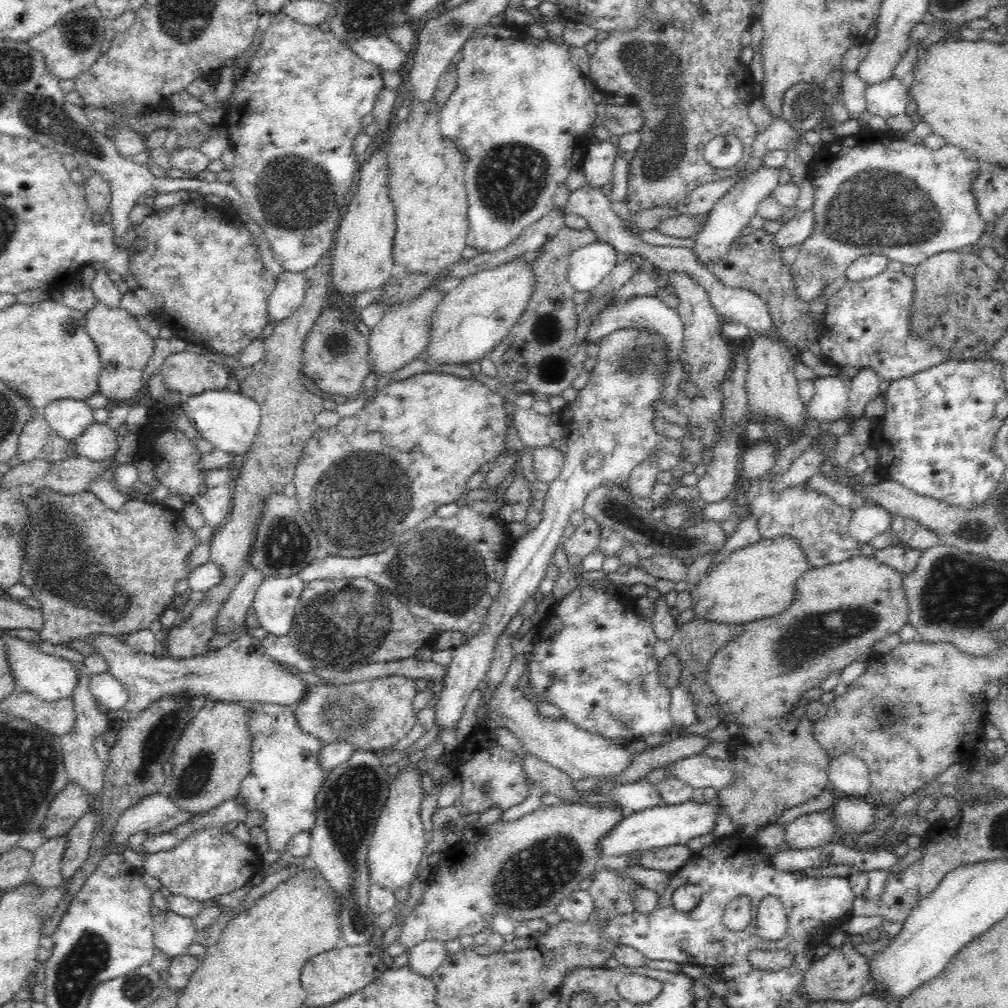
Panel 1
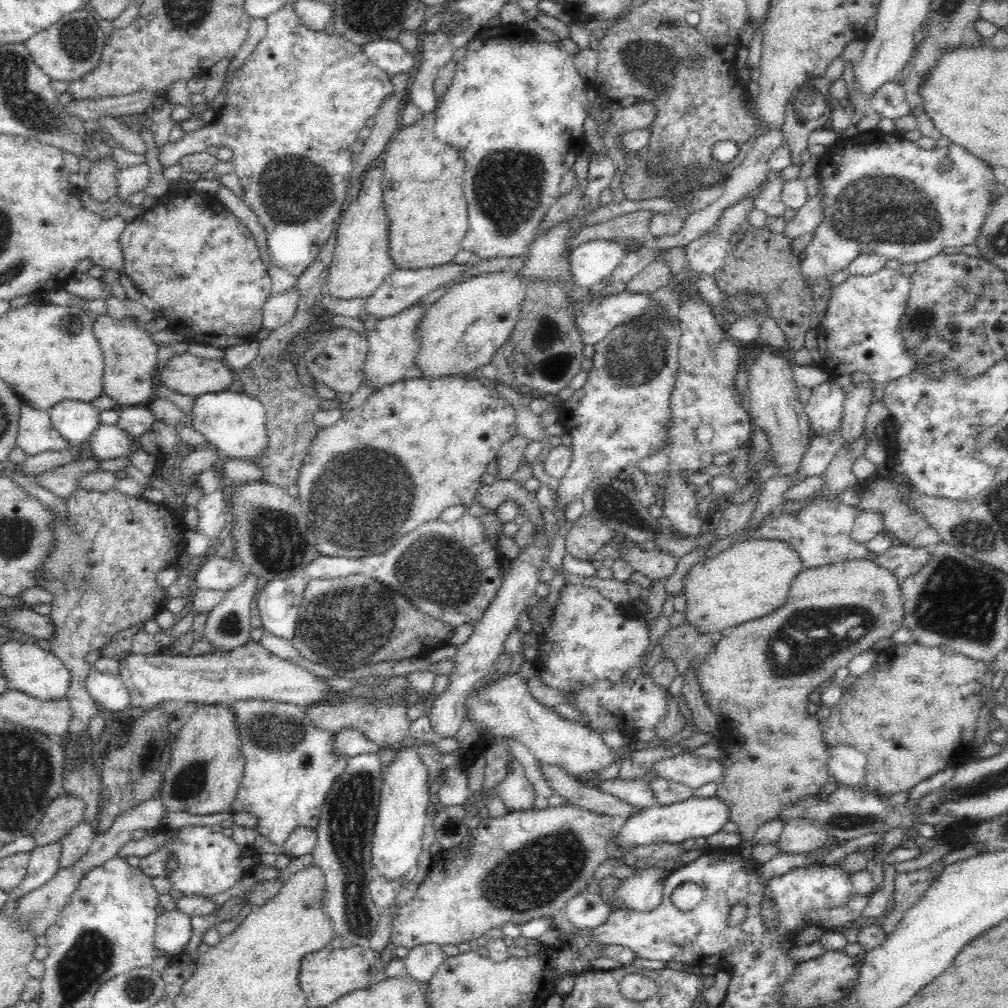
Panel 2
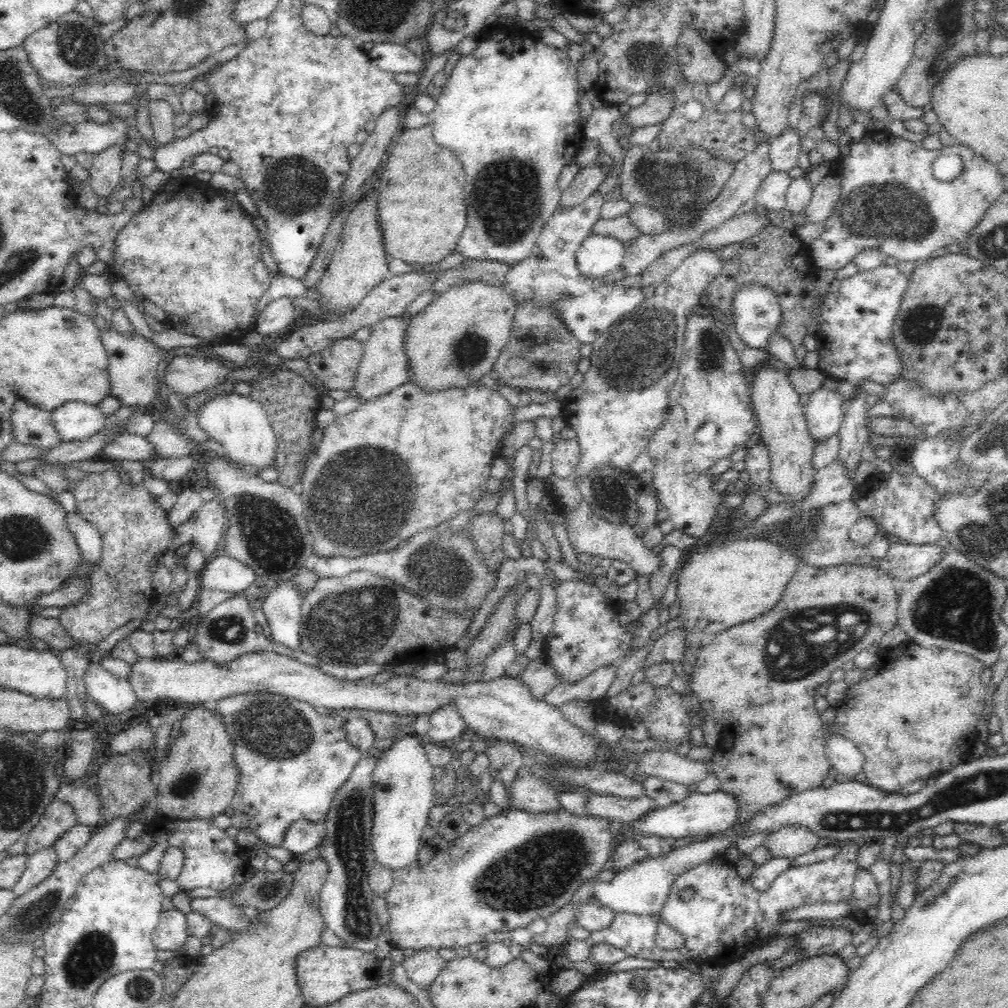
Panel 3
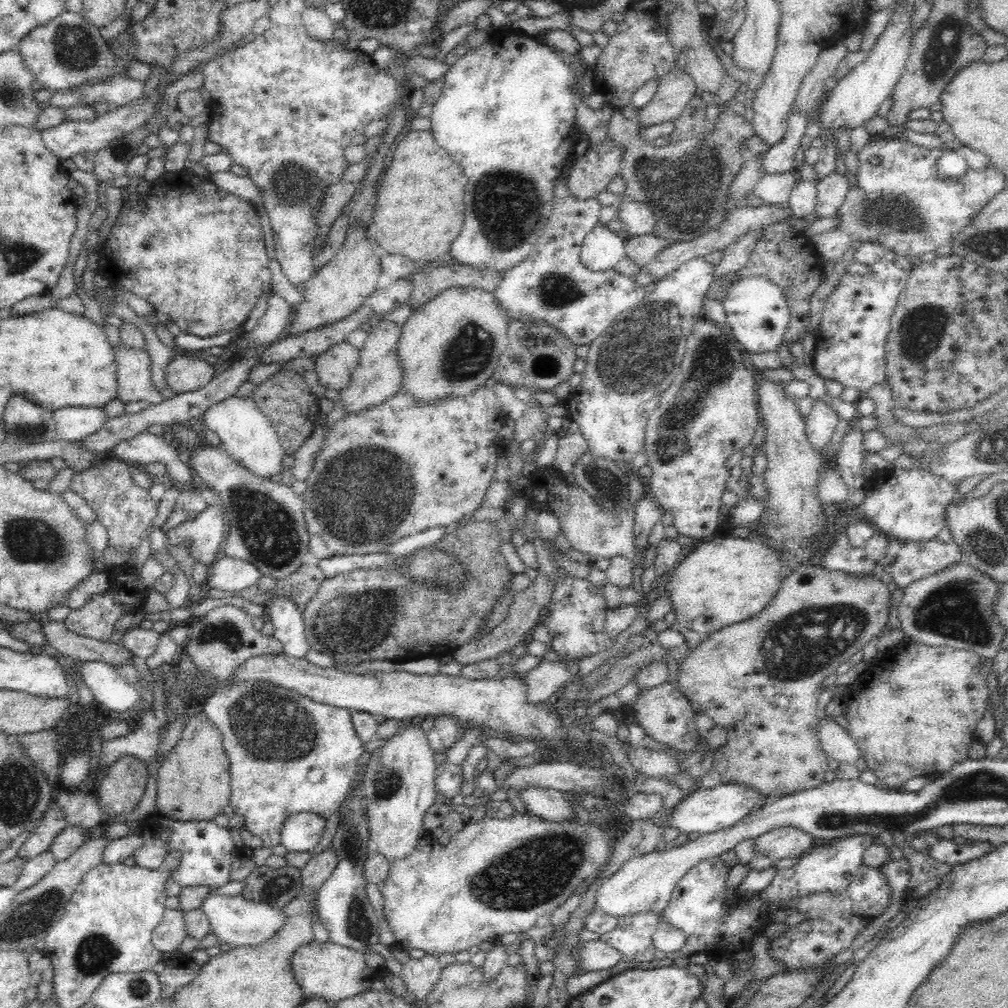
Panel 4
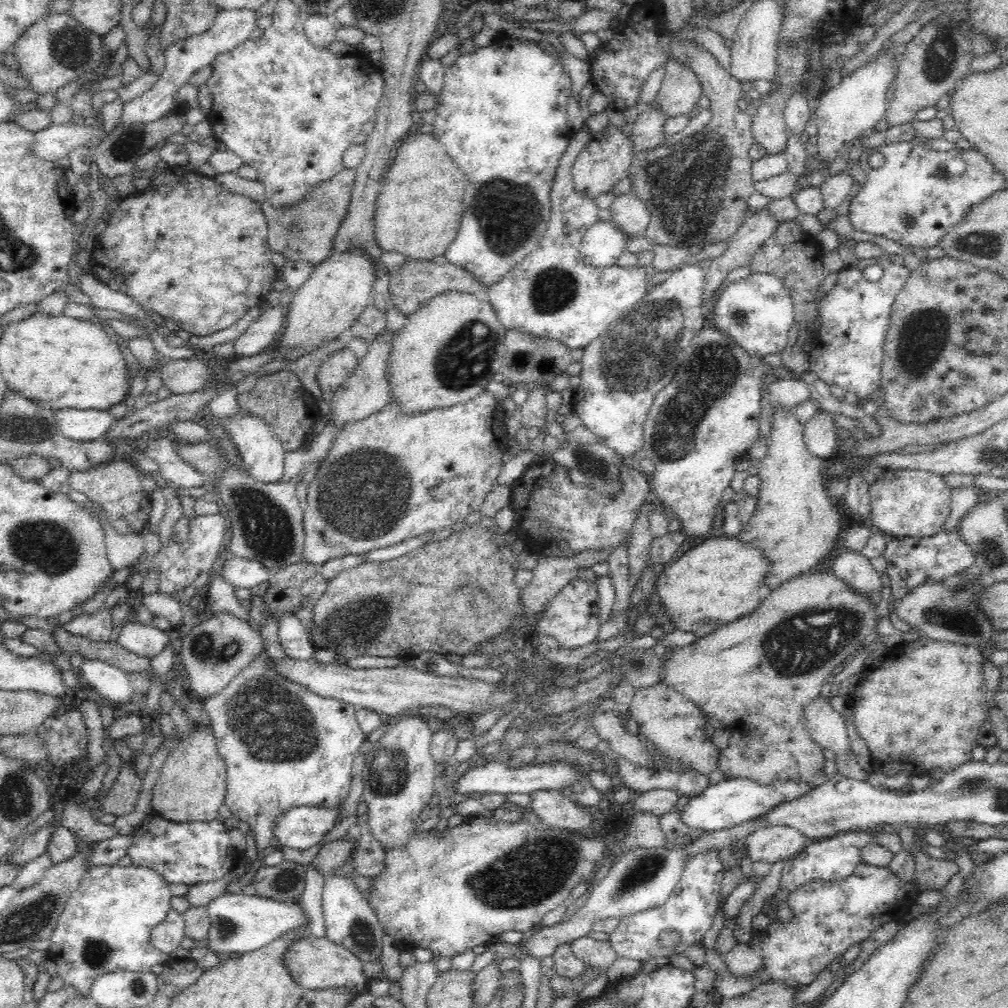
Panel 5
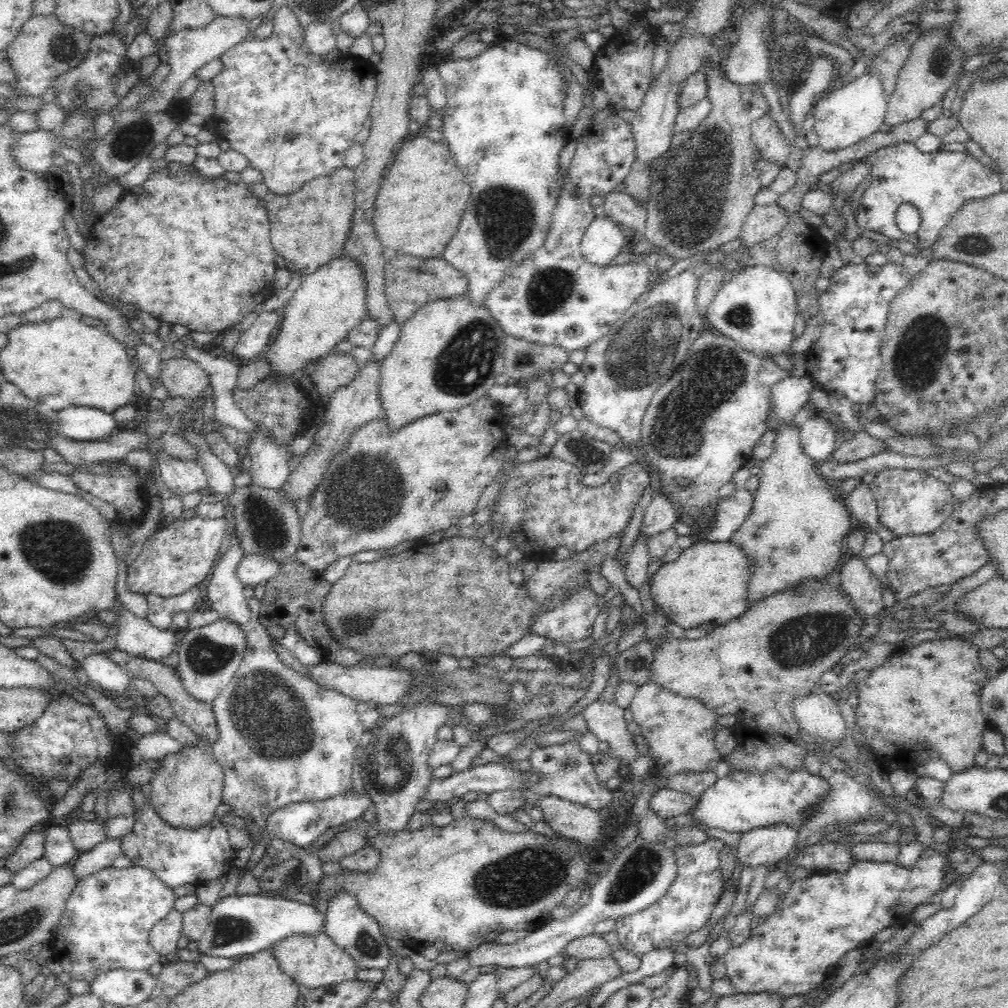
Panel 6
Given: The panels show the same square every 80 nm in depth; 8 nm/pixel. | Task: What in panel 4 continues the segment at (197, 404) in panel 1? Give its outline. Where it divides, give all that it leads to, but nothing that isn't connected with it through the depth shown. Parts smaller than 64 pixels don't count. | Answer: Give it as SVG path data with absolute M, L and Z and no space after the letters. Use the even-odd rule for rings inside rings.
M232 395L212 404L200 417L207 430L214 432L221 441L220 448L234 461L256 476L269 478L279 474L283 468L283 449L268 418L249 397Z

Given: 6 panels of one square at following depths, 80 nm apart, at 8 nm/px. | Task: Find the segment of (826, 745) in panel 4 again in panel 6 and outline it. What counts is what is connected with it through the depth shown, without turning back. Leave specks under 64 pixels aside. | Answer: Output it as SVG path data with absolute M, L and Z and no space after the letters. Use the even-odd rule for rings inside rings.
M827 689L794 701L793 711L800 728L819 742L839 745L848 731Z

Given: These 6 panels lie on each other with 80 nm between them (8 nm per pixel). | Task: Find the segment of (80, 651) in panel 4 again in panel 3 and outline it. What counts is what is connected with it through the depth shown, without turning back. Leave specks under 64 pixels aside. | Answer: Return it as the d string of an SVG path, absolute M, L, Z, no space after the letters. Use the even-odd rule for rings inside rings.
M31 610L28 616L26 631L28 634L40 638L56 651L74 646L74 639L64 631L58 617L42 617L37 614L36 610Z

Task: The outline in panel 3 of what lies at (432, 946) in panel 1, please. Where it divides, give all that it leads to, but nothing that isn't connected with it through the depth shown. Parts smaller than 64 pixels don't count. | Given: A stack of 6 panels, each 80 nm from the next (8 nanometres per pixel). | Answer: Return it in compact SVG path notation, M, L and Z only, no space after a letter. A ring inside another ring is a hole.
M424 947L420 949L413 956L405 958L402 966L409 979L422 989L426 989L438 977L445 966L445 961L435 948Z

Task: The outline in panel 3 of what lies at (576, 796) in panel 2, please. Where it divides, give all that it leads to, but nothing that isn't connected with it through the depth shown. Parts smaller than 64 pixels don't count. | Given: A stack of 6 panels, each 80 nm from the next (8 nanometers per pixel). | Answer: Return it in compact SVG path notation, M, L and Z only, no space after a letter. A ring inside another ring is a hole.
M585 789L583 791L586 793L584 812L605 819L617 819L621 823L632 823L640 816L644 816L648 810L657 807L655 801L648 798L648 795L636 799L598 794Z

